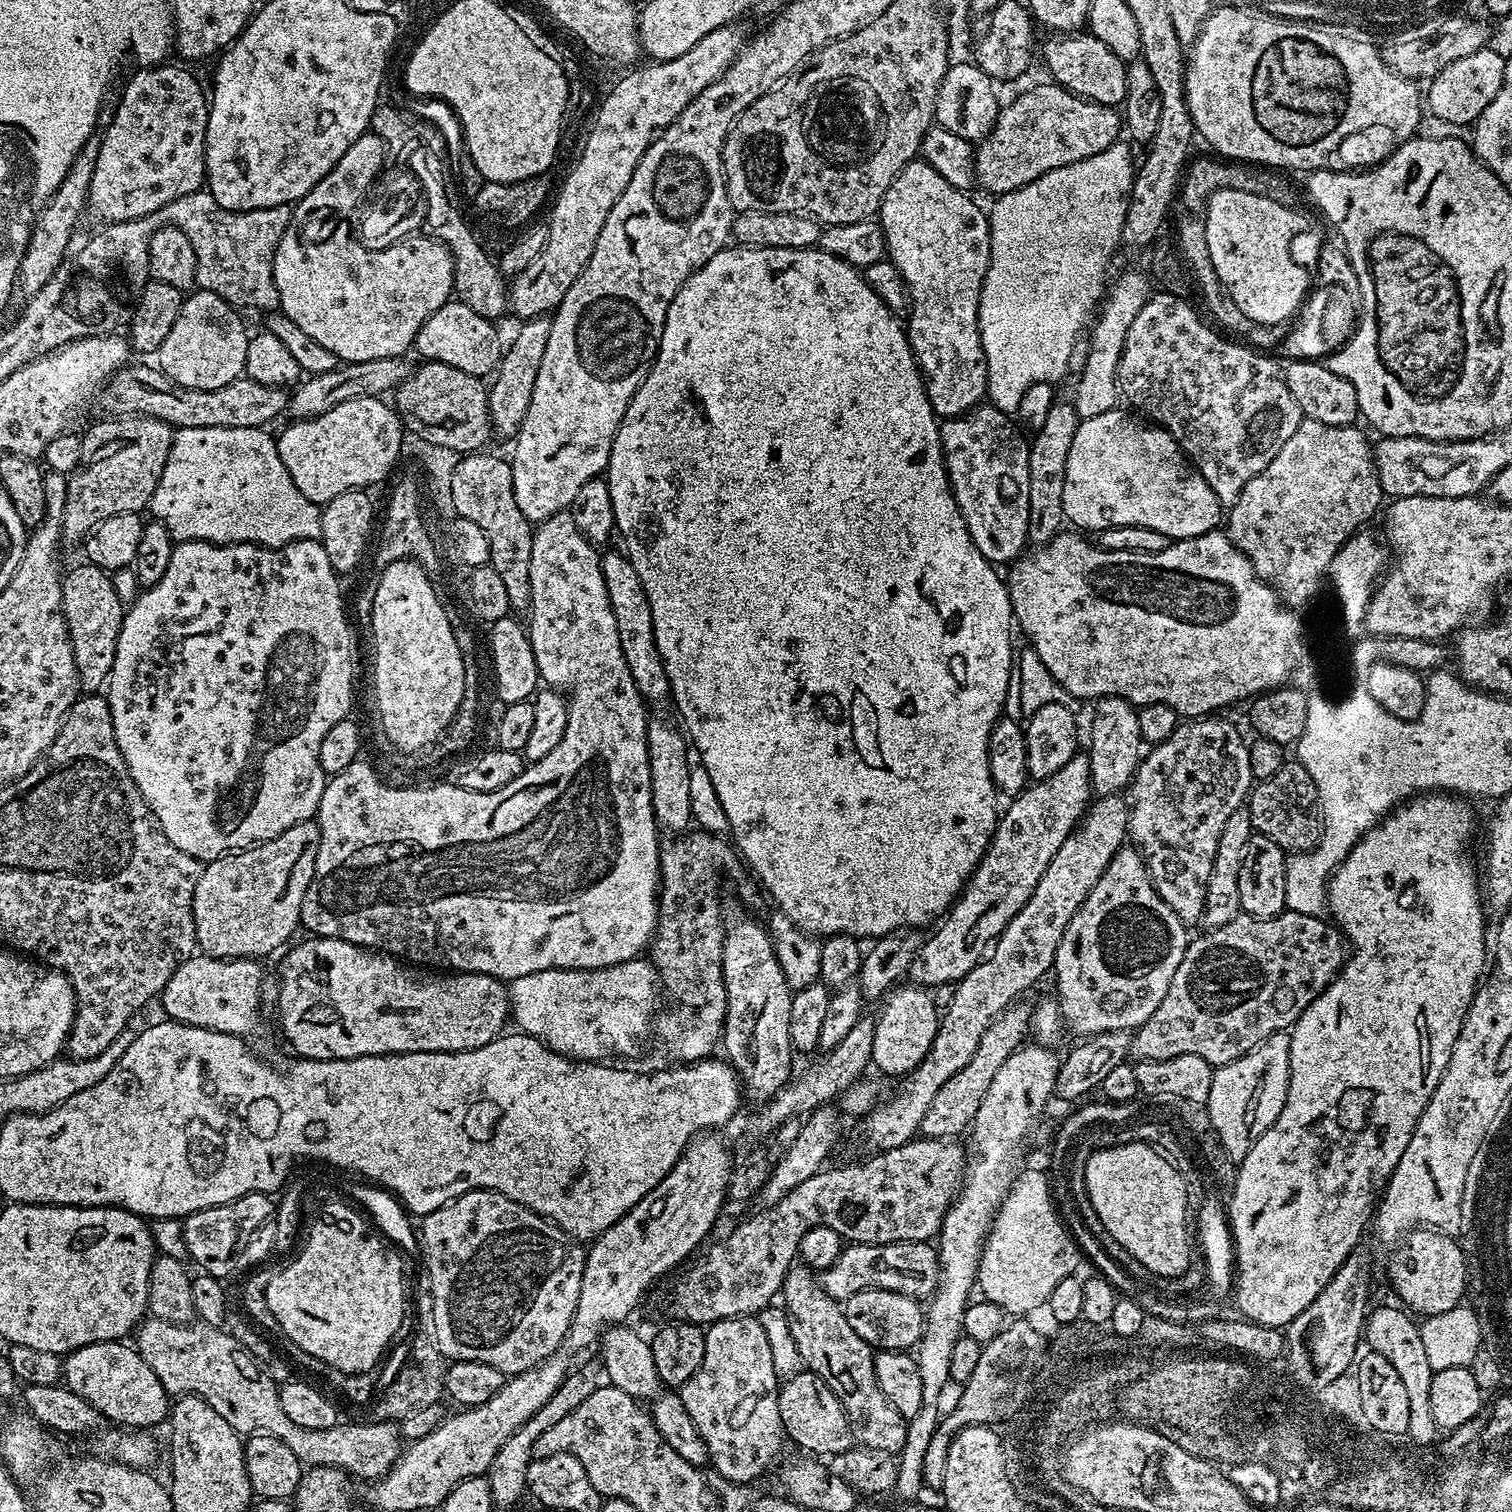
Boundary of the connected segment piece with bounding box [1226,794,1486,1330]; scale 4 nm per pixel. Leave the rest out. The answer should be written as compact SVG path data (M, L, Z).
M1421 794L1413 796L1411 800L1399 805L1395 811L1385 816L1379 824L1375 824L1364 835L1352 847L1348 857L1336 867L1336 871L1332 874L1332 879L1328 881L1326 908L1330 916L1332 912L1333 917L1331 916L1331 919L1334 921L1336 927L1343 932L1345 941L1350 945L1350 955L1345 959L1344 966L1340 969L1339 974L1330 982L1330 986L1326 986L1326 990L1322 990L1322 994L1318 994L1318 998L1314 998L1314 1002L1310 1002L1310 1006L1306 1006L1304 1013L1297 1018L1296 1023L1290 1029L1290 1078L1288 1079L1288 1093L1286 1094L1284 1109L1282 1110L1282 1114L1278 1114L1278 1118L1272 1123L1270 1130L1266 1130L1266 1134L1262 1134L1254 1142L1254 1146L1250 1146L1246 1158L1239 1161L1237 1168L1240 1169L1236 1172L1236 1185L1232 1188L1232 1201L1229 1199L1226 1204L1228 1219L1231 1223L1232 1238L1235 1243L1234 1304L1236 1302L1237 1306L1240 1307L1239 1315L1244 1320L1253 1322L1253 1324L1264 1324L1266 1327L1280 1330L1294 1318L1298 1318L1298 1314L1302 1314L1302 1310L1306 1310L1306 1306L1310 1306L1310 1302L1314 1302L1314 1298L1318 1298L1318 1294L1322 1294L1326 1282L1330 1282L1330 1278L1334 1278L1334 1274L1340 1269L1342 1262L1346 1262L1346 1258L1352 1253L1352 1249L1361 1243L1360 1235L1363 1234L1364 1227L1367 1224L1369 1227L1370 1217L1373 1215L1384 1189L1388 1187L1388 1179L1394 1174L1394 1170L1398 1166L1402 1154L1406 1154L1406 1146L1410 1146L1410 1138L1418 1126L1418 1118L1422 1118L1422 1114L1426 1110L1426 1106L1430 1102L1430 1098L1434 1094L1434 1090L1438 1086L1438 1082L1450 1062L1452 1051L1454 1050L1454 1042L1462 1030L1462 1022L1466 1018L1468 1007L1472 1004L1472 998L1476 995L1476 989L1485 975L1484 912L1486 913L1486 908L1482 903L1482 884L1478 879L1478 868L1477 865L1476 868L1472 865L1472 856L1468 853L1468 847L1472 844L1472 831L1476 828L1476 816L1472 813L1472 808L1468 804L1471 803L1467 799L1455 794Z

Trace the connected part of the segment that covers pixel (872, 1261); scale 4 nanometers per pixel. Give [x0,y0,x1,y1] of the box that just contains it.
[822,1240,940,1302]

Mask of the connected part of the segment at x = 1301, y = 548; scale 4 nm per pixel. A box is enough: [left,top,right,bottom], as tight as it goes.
[1226,418,1385,606]

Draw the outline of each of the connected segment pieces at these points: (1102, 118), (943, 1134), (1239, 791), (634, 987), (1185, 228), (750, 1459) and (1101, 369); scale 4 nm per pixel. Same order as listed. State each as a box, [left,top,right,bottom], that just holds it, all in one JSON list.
[[975,83,1122,197],[919,1002,1033,1140],[1126,718,1254,926],[507,958,658,1062],[1176,158,1255,336],[678,1316,786,1484],[1074,272,1150,420]]

